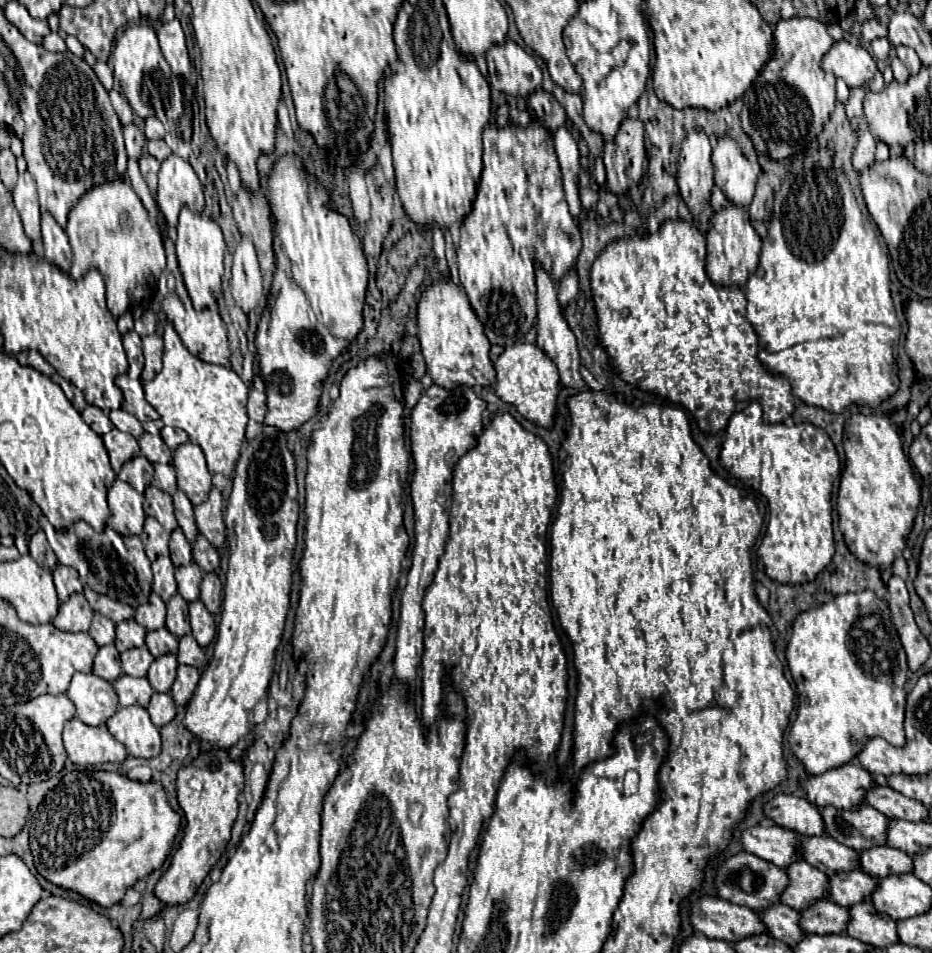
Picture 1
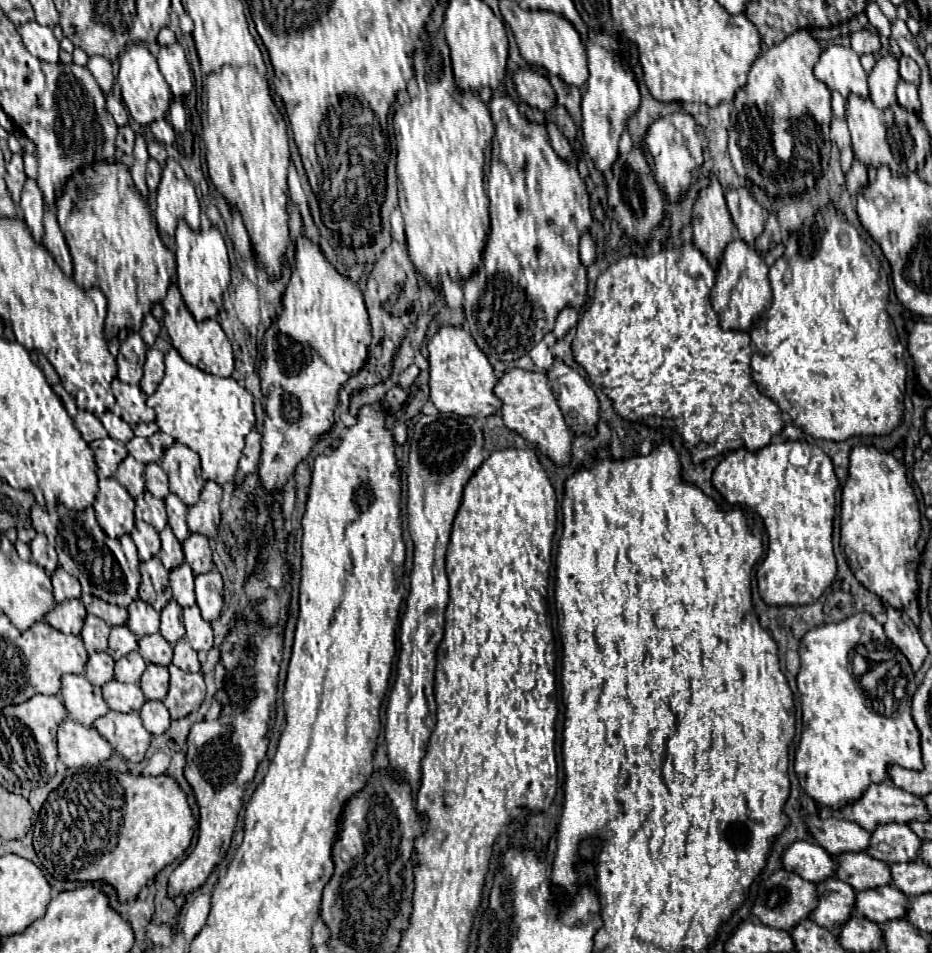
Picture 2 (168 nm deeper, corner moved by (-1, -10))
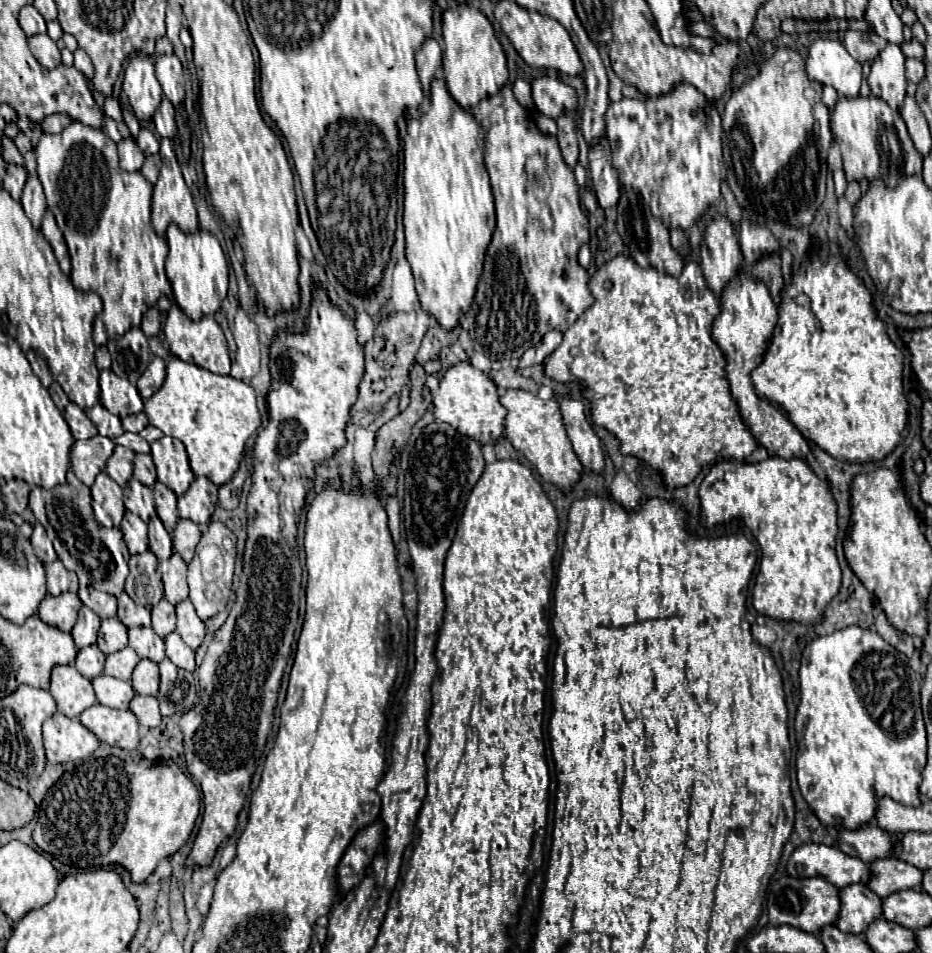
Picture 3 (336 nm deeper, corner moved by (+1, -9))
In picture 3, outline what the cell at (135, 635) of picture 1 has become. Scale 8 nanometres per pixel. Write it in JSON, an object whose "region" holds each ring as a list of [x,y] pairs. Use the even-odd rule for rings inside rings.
{"region":[[[107,618],[101,622],[101,630],[99,630],[99,638],[97,638],[97,646],[101,648],[103,654],[113,654],[119,652],[127,646],[127,628],[121,626],[121,622],[117,618]]]}

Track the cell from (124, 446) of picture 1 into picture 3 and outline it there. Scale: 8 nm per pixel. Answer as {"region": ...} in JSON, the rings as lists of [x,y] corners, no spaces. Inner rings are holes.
{"region":[[[105,436],[89,440],[77,440],[71,448],[71,470],[87,486],[95,482],[95,476],[105,468],[107,458],[113,454],[115,442]]]}

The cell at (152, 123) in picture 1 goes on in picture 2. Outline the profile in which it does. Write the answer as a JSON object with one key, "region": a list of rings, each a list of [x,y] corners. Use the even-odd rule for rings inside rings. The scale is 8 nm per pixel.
{"region":[[[161,119],[161,121],[153,121],[151,123],[151,133],[155,135],[155,139],[163,145],[169,145],[175,141],[175,135],[173,135],[173,127],[167,119]]]}

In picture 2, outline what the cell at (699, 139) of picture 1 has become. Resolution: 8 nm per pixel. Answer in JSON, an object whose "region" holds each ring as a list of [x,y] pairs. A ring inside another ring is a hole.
{"region":[[[713,179],[713,183],[699,193],[699,199],[693,207],[693,245],[703,251],[707,261],[717,269],[719,255],[723,255],[723,247],[731,243],[733,221],[727,211],[727,203],[723,197],[723,187]]]}

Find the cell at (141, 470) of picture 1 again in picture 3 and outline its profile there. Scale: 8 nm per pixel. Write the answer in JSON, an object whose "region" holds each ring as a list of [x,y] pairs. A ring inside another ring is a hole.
{"region":[[[115,446],[113,456],[107,460],[105,472],[107,472],[119,486],[125,486],[125,484],[133,478],[133,460],[135,460],[133,450],[129,450],[129,448],[125,448],[125,446]]]}

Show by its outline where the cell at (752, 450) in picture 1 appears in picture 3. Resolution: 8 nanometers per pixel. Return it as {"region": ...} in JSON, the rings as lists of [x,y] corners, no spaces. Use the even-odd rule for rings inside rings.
{"region":[[[769,456],[763,462],[717,462],[699,488],[705,526],[741,518],[761,546],[761,564],[753,588],[757,612],[795,622],[817,622],[821,610],[841,586],[835,556],[837,504],[831,482],[819,478],[801,458]]]}

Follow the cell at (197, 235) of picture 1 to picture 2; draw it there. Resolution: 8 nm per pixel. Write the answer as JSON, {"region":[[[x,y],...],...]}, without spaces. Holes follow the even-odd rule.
{"region":[[[179,221],[175,231],[175,257],[177,257],[177,287],[187,309],[197,321],[215,319],[223,305],[223,293],[229,285],[229,257],[219,229],[211,227],[205,233],[193,233],[187,223]]]}

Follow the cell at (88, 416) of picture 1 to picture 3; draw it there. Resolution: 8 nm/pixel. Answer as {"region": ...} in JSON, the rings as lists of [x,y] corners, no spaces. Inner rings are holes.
{"region":[[[69,404],[65,408],[65,420],[67,420],[67,424],[69,424],[75,440],[87,440],[87,438],[97,436],[95,424],[87,418],[85,410],[81,410],[77,404]]]}

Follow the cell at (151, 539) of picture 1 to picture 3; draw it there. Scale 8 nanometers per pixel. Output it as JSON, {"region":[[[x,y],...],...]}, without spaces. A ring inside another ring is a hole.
{"region":[[[125,512],[121,522],[121,532],[127,542],[127,548],[131,554],[143,554],[149,550],[149,536],[147,536],[147,524],[133,512]]]}

